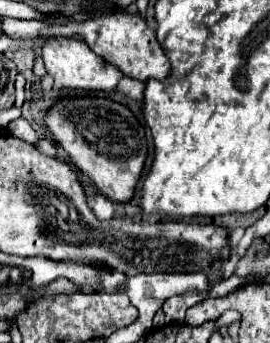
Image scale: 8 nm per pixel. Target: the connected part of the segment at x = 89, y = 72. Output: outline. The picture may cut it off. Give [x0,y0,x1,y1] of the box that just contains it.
[43,37,123,91]

